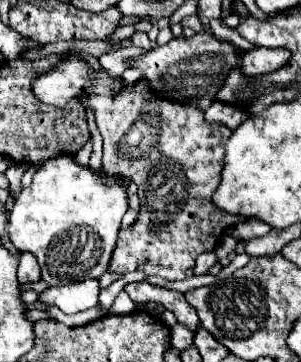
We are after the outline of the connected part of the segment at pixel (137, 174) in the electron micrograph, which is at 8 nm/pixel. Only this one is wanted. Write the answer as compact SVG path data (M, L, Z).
M68 54L68 58L58 62L48 74L44 72L36 76L32 80L32 92L34 98L42 104L66 106L68 102L76 100L82 106L90 106L96 116L96 126L100 128L100 134L104 138L104 172L108 176L124 176L138 184L138 196L142 204L140 216L132 228L120 230L108 268L110 272L126 274L140 270L148 276L156 274L166 280L190 278L198 254L214 250L214 246L224 236L222 232L244 220L244 216L220 212L212 204L212 192L216 192L220 184L220 170L224 166L224 144L228 142L228 136L232 136L232 130L224 128L224 124L208 124L204 120L202 108L160 98L152 94L152 88L148 88L148 82L142 78L126 86L122 76L110 76L104 68L96 78L92 78L86 60L76 54Z

